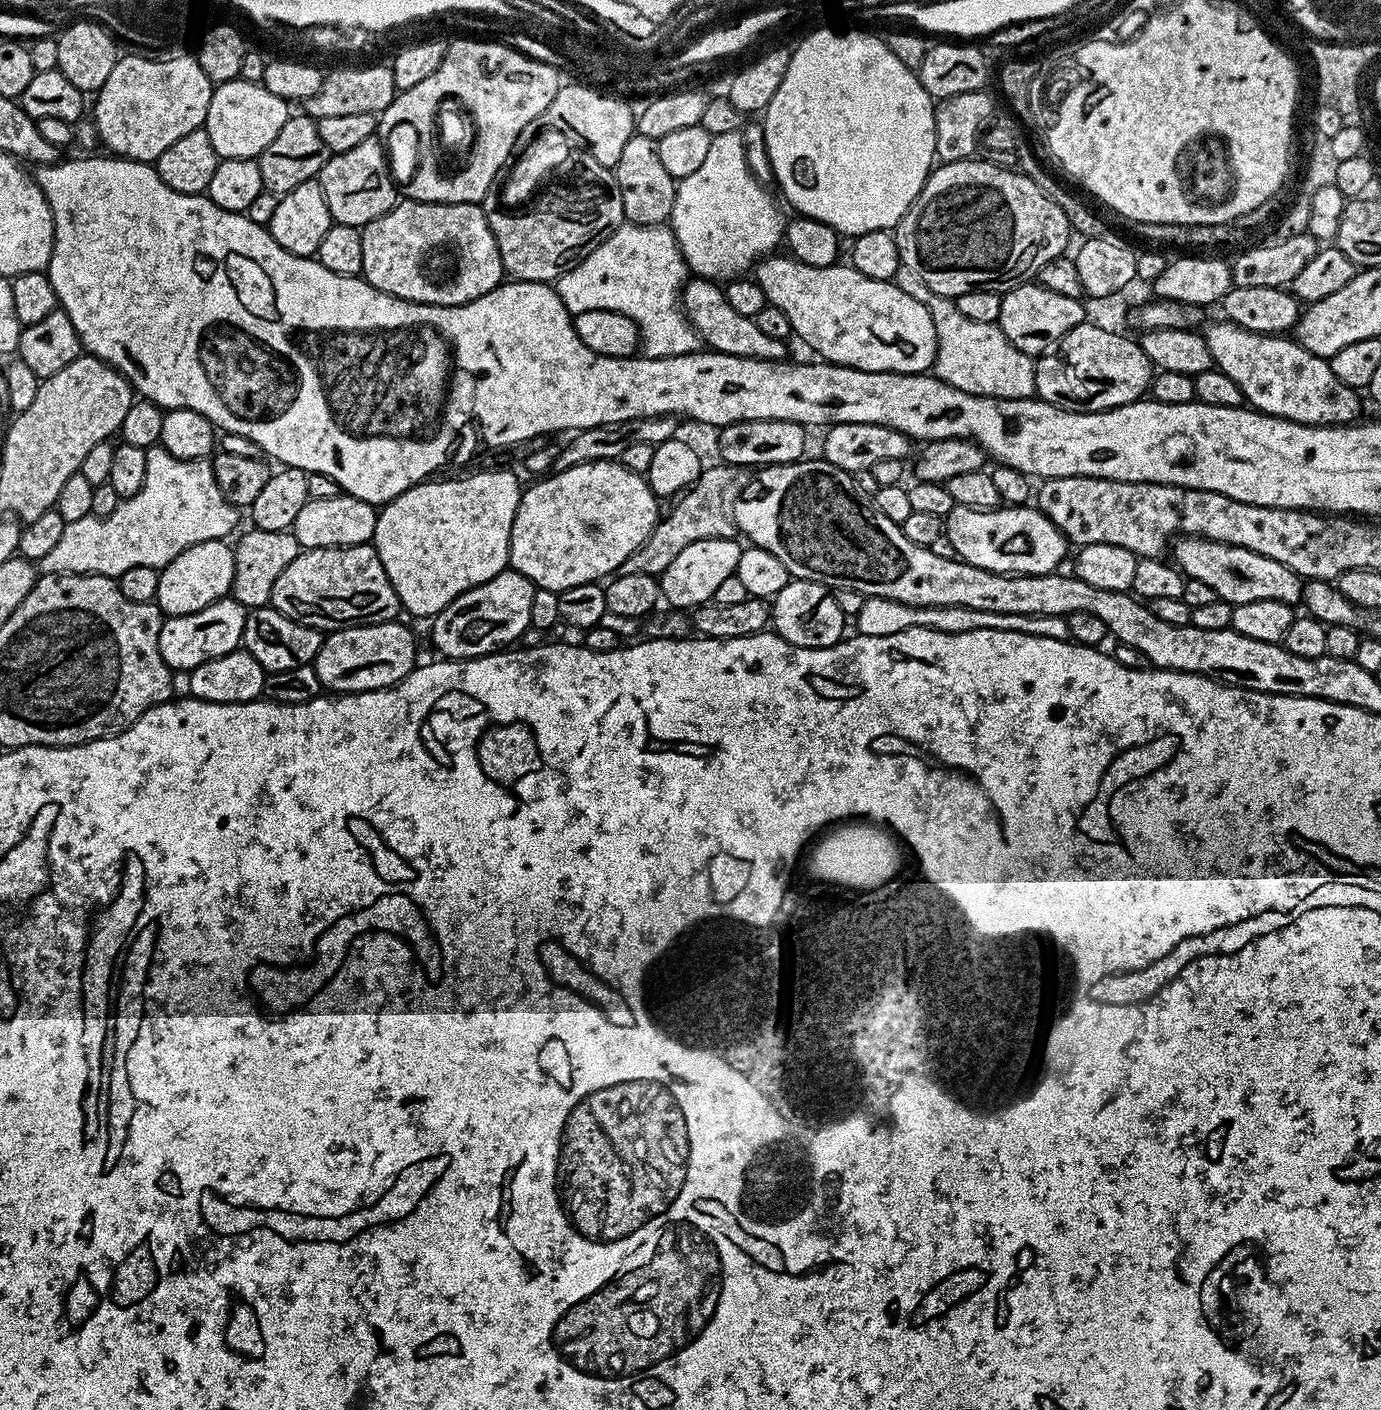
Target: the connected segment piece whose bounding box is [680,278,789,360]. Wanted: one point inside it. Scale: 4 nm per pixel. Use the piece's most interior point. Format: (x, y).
(719, 326)

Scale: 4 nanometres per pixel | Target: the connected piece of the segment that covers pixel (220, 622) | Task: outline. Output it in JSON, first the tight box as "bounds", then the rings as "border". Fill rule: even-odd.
{"bounds":[158,598,247,672],"border":[[[231,598],[215,600],[210,606],[194,614],[169,616],[160,627],[158,650],[169,668],[191,672],[193,668],[202,666],[202,662],[210,662],[214,658],[222,658],[222,654],[237,651],[244,639],[244,623],[247,617],[246,609]]]}

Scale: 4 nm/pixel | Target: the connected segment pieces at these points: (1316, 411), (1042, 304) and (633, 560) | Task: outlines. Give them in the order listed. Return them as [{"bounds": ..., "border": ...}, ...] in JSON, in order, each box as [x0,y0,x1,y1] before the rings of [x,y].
[{"bounds":[1202,322,1361,426],"border":[[[1231,322],[1223,323],[1209,323],[1202,332],[1212,363],[1238,382],[1238,390],[1242,390],[1245,401],[1255,411],[1293,420],[1295,424],[1317,426],[1351,424],[1359,417],[1356,415],[1360,412],[1361,393],[1338,382],[1325,357],[1310,354],[1310,350],[1287,335],[1251,332]]]},{"bounds":[998,282,1085,358],"border":[[[1029,282],[1011,288],[1001,295],[1001,314],[998,321],[1000,328],[1028,356],[1039,358],[1049,350],[1055,349],[1061,338],[1074,326],[1085,323],[1083,303],[1074,298],[1066,298],[1066,294],[1054,294],[1054,290],[1046,290],[1040,284]]]},{"bounds":[619,462,738,577],"border":[[[716,462],[713,468],[705,467],[696,483],[687,489],[675,501],[676,504],[668,513],[661,515],[656,522],[656,529],[650,534],[650,538],[626,562],[622,562],[619,574],[646,574],[647,576],[659,577],[660,573],[690,546],[690,542],[702,542],[710,538],[733,539],[738,529],[730,511],[730,495],[732,479],[738,475],[735,467],[723,462]]]}]

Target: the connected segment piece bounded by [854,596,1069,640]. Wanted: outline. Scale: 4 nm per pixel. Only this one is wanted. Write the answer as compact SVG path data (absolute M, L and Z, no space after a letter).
M869 596L862 602L862 610L854 618L855 631L862 636L898 634L911 628L933 628L939 632L969 632L970 630L1010 630L1018 634L1030 634L1055 640L1069 639L1068 621L1062 616L1023 616L1022 614L998 614L990 610L974 610L966 606L949 608L915 608L890 598Z

